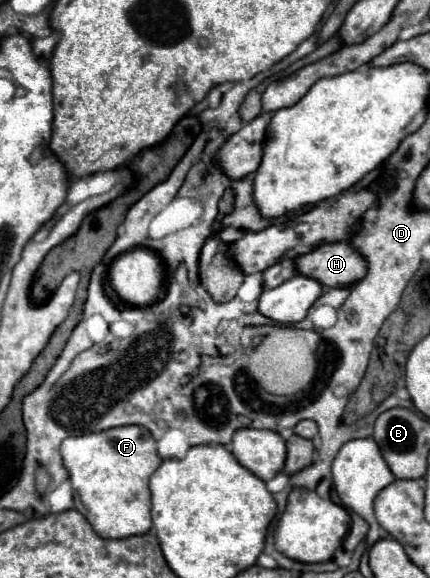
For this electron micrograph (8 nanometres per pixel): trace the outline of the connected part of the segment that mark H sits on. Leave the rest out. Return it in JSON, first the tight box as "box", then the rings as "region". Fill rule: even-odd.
{"box":[297,241,365,287],"region":[[[351,241],[325,243],[297,259],[301,275],[317,279],[325,287],[349,287],[365,277],[365,259]]]}

